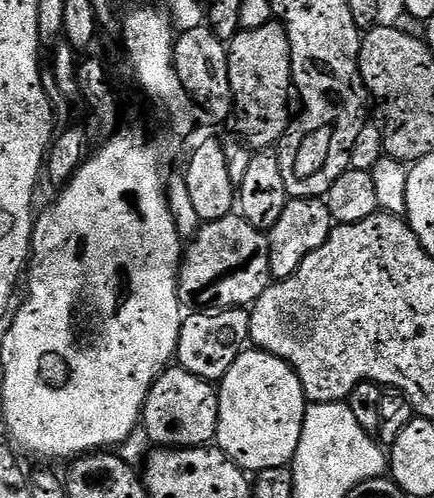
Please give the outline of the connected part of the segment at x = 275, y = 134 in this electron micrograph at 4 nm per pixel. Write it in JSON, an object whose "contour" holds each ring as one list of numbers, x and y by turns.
{"contour":[[273,20,262,24,262,28,239,29,227,47,236,130,253,151,267,151,283,138,294,117,292,53,286,28,280,21]]}

